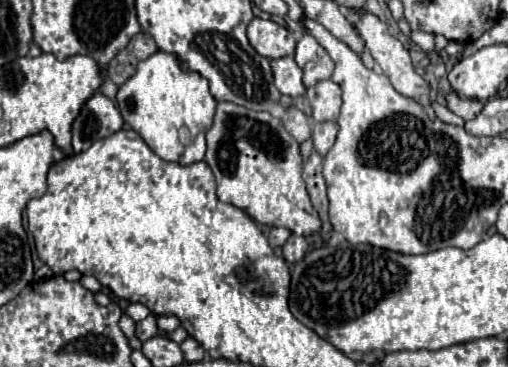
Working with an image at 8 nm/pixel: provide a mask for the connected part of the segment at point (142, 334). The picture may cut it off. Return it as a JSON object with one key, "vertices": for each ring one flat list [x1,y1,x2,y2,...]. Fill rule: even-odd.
{"vertices":[[149,314,145,320,137,322,137,338,139,338,141,342,149,340,149,338,155,336,157,332,159,332,159,328,157,328,157,318,155,318,153,314]]}

